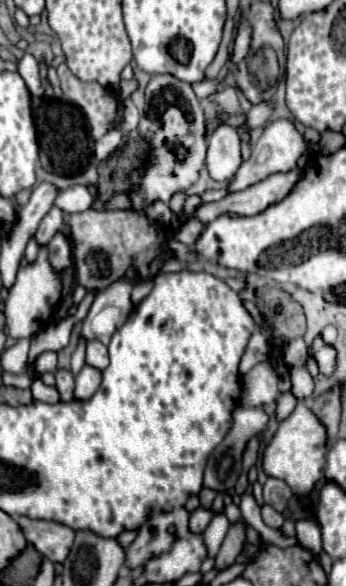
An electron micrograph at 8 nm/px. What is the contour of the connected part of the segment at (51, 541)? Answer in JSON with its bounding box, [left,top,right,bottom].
[16,517,74,563]

